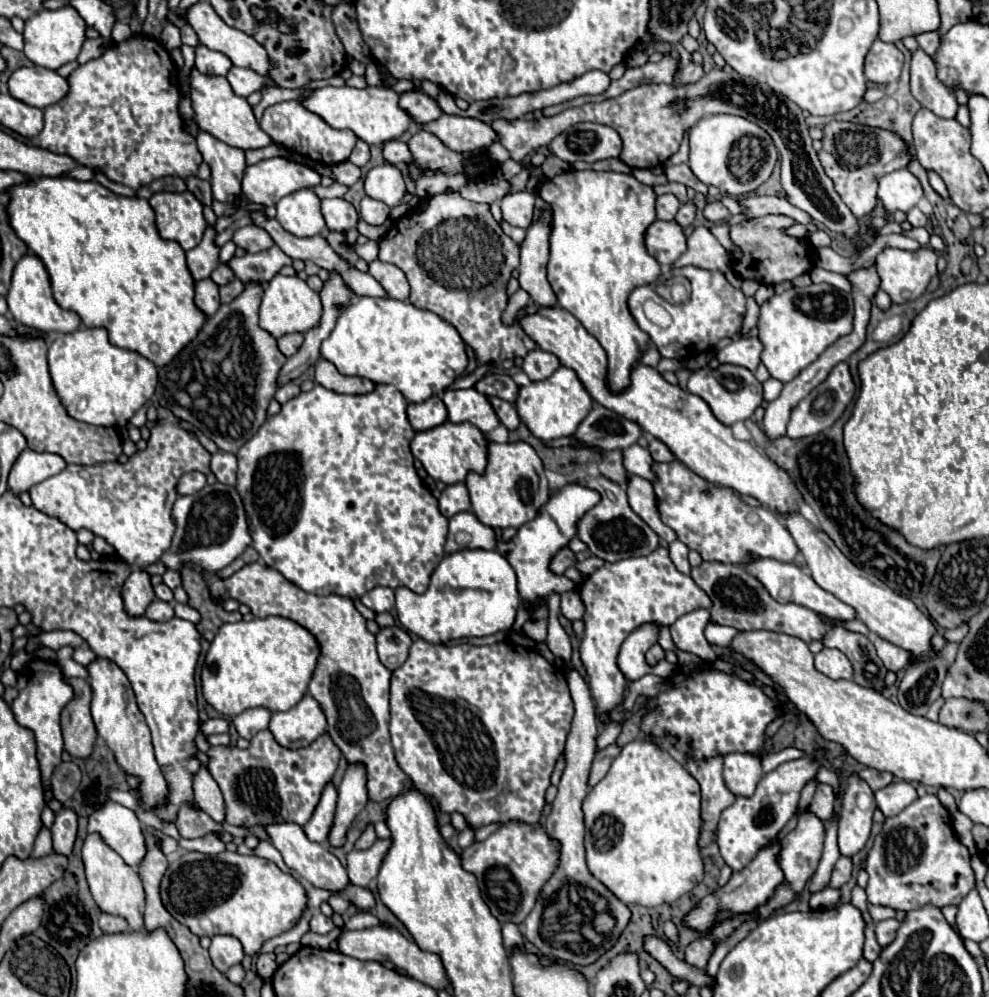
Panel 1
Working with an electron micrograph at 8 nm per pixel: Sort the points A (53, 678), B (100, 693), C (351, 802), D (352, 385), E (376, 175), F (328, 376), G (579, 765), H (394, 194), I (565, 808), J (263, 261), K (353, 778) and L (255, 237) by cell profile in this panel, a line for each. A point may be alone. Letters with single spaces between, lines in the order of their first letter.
A
B
C K
D F
E H
G I
J
L

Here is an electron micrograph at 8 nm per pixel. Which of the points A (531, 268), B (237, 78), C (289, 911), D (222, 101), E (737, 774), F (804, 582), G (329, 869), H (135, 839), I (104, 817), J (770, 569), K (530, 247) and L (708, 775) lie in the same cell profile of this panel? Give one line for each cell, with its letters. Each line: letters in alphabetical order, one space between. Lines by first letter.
A K
B
C
D
E
F J
G
H I
L

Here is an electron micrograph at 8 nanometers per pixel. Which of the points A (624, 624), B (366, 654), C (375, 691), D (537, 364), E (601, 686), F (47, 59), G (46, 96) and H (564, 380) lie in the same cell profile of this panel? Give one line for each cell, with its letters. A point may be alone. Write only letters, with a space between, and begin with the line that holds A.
A E
B C
D
F
G
H

